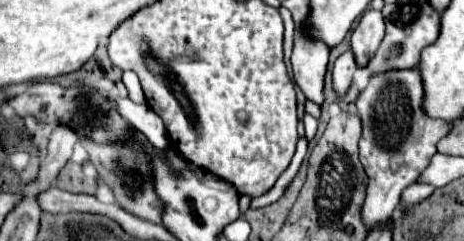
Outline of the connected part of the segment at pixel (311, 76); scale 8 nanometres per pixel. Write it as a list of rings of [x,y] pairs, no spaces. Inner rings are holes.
[[[296,29],[294,51],[292,51],[292,71],[294,83],[302,89],[304,97],[314,101],[316,105],[324,103],[324,75],[328,65],[326,45],[310,45],[310,41],[302,41]]]

